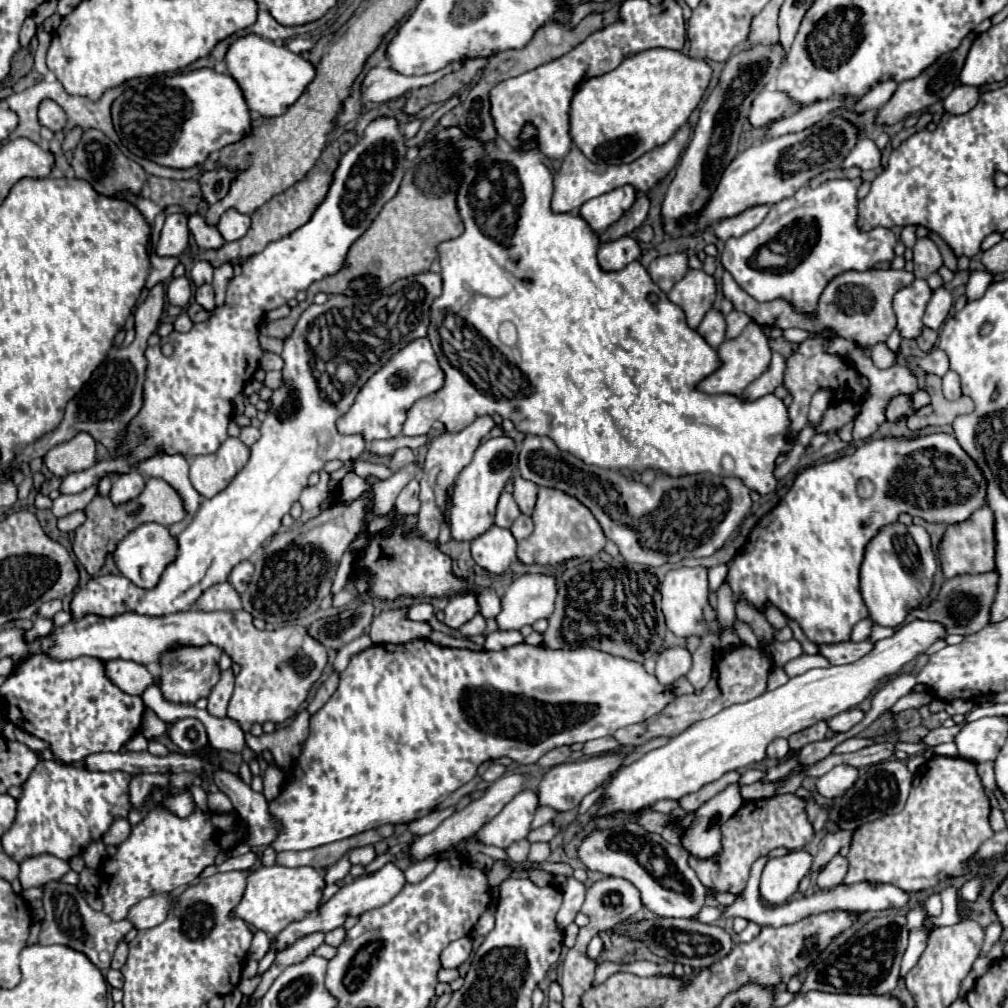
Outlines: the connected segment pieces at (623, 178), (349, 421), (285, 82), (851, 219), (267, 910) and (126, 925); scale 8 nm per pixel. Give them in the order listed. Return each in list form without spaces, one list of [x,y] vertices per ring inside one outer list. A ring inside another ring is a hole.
[[[685,122],[669,138],[669,142],[665,142],[663,146],[657,146],[657,148],[649,150],[645,156],[639,156],[637,160],[633,160],[629,164],[617,164],[617,166],[593,164],[591,160],[587,160],[581,154],[581,150],[571,148],[569,154],[563,158],[561,168],[555,174],[555,192],[553,192],[553,200],[551,200],[553,212],[571,212],[571,214],[575,214],[581,208],[583,202],[587,202],[587,200],[591,200],[595,196],[601,196],[605,192],[611,192],[611,190],[615,190],[619,186],[625,186],[625,184],[631,184],[639,192],[649,192],[677,164],[683,148],[687,146],[689,134],[691,134],[691,126],[689,126],[689,122]]]
[[[427,338],[413,340],[397,356],[391,356],[359,390],[349,412],[337,420],[337,430],[345,436],[361,434],[365,442],[395,438],[401,434],[407,410],[419,400],[437,392],[445,382],[445,374],[439,368],[435,352]]]
[[[253,34],[237,38],[229,46],[225,54],[225,64],[229,76],[233,76],[243,90],[249,110],[261,116],[281,116],[285,108],[297,102],[297,98],[315,76],[315,68],[305,58],[293,54],[287,46],[277,46],[275,42],[261,40],[261,36]]]
[[[861,178],[827,180],[817,188],[805,186],[805,188],[797,190],[793,196],[773,204],[769,214],[765,216],[765,220],[757,228],[749,230],[745,236],[729,238],[725,242],[725,250],[721,254],[723,266],[733,274],[737,284],[759,302],[785,298],[799,312],[815,312],[817,300],[819,300],[823,288],[837,274],[843,274],[847,270],[869,270],[877,262],[891,262],[893,256],[895,256],[893,248],[897,244],[897,238],[893,236],[891,230],[875,228],[871,232],[859,232],[857,226],[855,226],[855,220],[857,220],[857,190],[859,190],[861,182],[863,182]],[[871,240],[875,240],[875,248],[869,248]],[[759,252],[775,254],[775,258],[777,258],[775,264],[761,266],[763,262],[759,260]]]
[[[277,864],[259,866],[249,872],[243,898],[233,908],[231,916],[241,918],[243,922],[255,926],[257,930],[263,930],[269,936],[275,936],[283,928],[287,928],[291,922],[303,920],[307,914],[315,912],[319,906],[323,888],[325,888],[325,880],[315,868],[309,868],[309,866],[285,868]]]
[[[51,880],[49,884],[41,886],[43,890],[43,908],[45,908],[45,918],[41,922],[41,934],[39,934],[39,944],[63,944],[69,948],[75,948],[99,968],[107,970],[111,966],[113,952],[117,948],[117,942],[133,928],[129,920],[111,920],[105,916],[105,912],[95,912],[85,898],[79,894],[77,886],[63,884],[59,880]]]

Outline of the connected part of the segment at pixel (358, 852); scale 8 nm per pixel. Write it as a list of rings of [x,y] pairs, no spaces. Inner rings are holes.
[[[363,846],[363,848],[355,848],[351,852],[349,860],[351,860],[351,864],[363,864],[363,866],[367,866],[375,856],[377,854],[375,854],[375,848],[373,846]]]

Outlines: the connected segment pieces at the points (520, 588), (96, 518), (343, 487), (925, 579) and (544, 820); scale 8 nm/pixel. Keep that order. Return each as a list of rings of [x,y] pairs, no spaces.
[[[523,574],[503,594],[503,610],[497,616],[501,630],[519,630],[525,624],[533,624],[539,618],[549,618],[557,596],[557,580],[549,574]]]
[[[149,478],[145,490],[125,502],[125,504],[113,504],[109,500],[109,496],[101,496],[97,494],[87,506],[85,506],[85,522],[75,530],[75,538],[73,538],[73,552],[79,558],[79,562],[85,566],[85,570],[95,576],[99,572],[99,568],[105,562],[105,556],[111,554],[117,544],[137,526],[145,524],[145,522],[157,522],[163,526],[171,526],[175,522],[181,522],[185,518],[185,508],[183,502],[179,498],[179,494],[161,478]]]
[[[349,472],[349,474],[339,482],[339,496],[337,496],[337,500],[339,500],[339,502],[351,502],[351,500],[359,498],[365,490],[369,490],[369,484],[367,484],[363,478],[359,478],[357,474]]]
[[[893,522],[883,526],[867,544],[861,564],[861,594],[869,608],[869,616],[881,626],[901,626],[911,608],[921,606],[933,584],[937,562],[929,534],[923,526],[905,526]]]
[[[539,806],[537,808],[537,812],[535,812],[535,818],[533,818],[533,828],[539,828],[539,826],[543,826],[543,824],[549,824],[549,822],[553,822],[555,818],[557,818],[557,810],[553,810],[553,808],[549,808],[549,806]]]

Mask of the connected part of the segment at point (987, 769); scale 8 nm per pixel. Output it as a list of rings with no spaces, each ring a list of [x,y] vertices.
[[[985,762],[985,764],[977,764],[977,774],[981,778],[981,784],[987,790],[995,790],[995,772],[993,772],[993,762]]]

